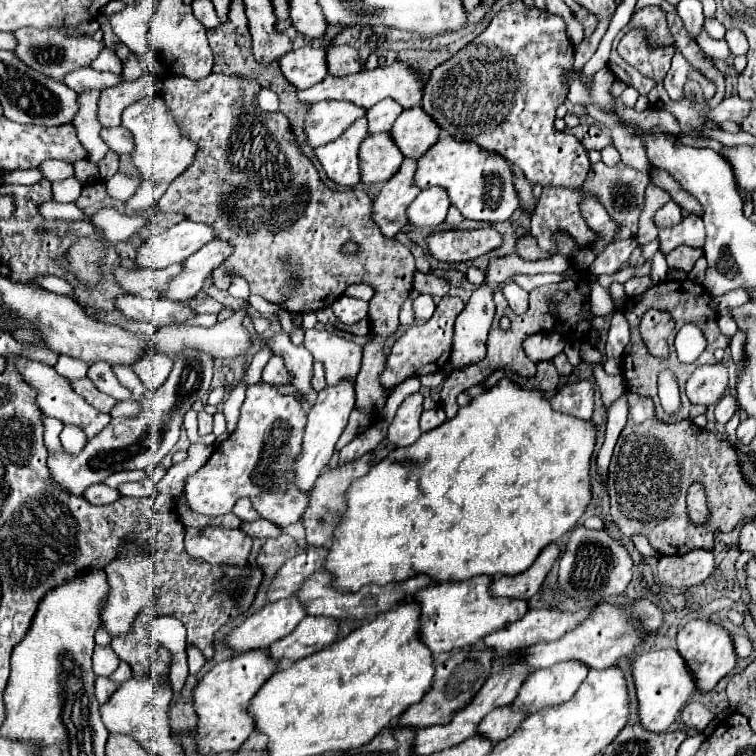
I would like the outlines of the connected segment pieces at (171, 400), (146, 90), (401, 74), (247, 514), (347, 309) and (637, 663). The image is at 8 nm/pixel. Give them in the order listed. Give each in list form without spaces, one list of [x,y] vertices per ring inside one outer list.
[[[194,348],[178,352],[178,356],[174,356],[174,368],[166,382],[158,390],[144,394],[142,412],[136,418],[114,418],[98,436],[88,440],[78,456],[70,456],[68,452],[48,456],[46,466],[50,468],[50,478],[70,494],[82,496],[88,486],[102,482],[114,472],[146,470],[148,466],[156,466],[178,442],[182,416],[192,408],[196,400],[202,400],[208,394],[212,372],[214,358],[208,352]]]
[[[144,74],[134,82],[122,82],[102,90],[102,96],[98,100],[98,120],[102,128],[120,126],[120,116],[126,106],[134,104],[136,100],[142,100],[144,96],[157,94],[154,80],[151,75]]]
[[[394,62],[390,66],[378,66],[374,70],[362,70],[358,74],[342,76],[342,78],[328,74],[322,82],[298,92],[298,100],[302,100],[302,104],[308,104],[308,106],[322,102],[322,100],[344,100],[344,102],[352,102],[364,110],[372,108],[376,102],[380,102],[384,98],[396,100],[402,108],[418,106],[422,100],[422,82],[418,80],[418,76],[412,70],[408,70],[406,64]]]
[[[240,498],[240,500],[236,502],[236,506],[234,506],[232,512],[234,512],[242,522],[246,522],[246,520],[258,520],[258,518],[260,518],[258,512],[252,508],[252,504],[250,504],[248,498]]]
[[[344,294],[332,304],[332,310],[342,324],[356,324],[358,320],[368,316],[368,302],[356,300]]]
[[[656,650],[636,654],[632,664],[632,676],[638,698],[638,718],[640,724],[650,732],[664,732],[674,722],[676,714],[690,700],[692,692],[696,692],[694,678],[686,668],[686,662],[676,650]]]

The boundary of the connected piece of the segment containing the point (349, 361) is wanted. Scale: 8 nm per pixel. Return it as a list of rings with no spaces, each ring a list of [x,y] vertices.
[[[306,330],[306,348],[314,360],[324,364],[326,384],[334,386],[340,380],[356,382],[356,374],[362,364],[362,346],[342,336],[336,336],[328,330]]]

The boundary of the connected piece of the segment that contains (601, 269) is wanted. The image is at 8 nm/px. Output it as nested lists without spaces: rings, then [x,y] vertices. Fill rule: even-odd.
[[[634,238],[628,240],[620,240],[614,244],[608,244],[604,248],[604,252],[600,252],[590,268],[592,274],[600,276],[600,274],[614,274],[622,268],[622,264],[626,264],[626,260],[630,258],[630,254],[634,252],[634,248],[638,248],[638,242]]]

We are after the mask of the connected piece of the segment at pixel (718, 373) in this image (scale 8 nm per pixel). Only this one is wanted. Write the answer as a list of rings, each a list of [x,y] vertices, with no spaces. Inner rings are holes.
[[[722,364],[700,366],[686,384],[686,396],[692,404],[716,404],[728,386],[728,374]]]

